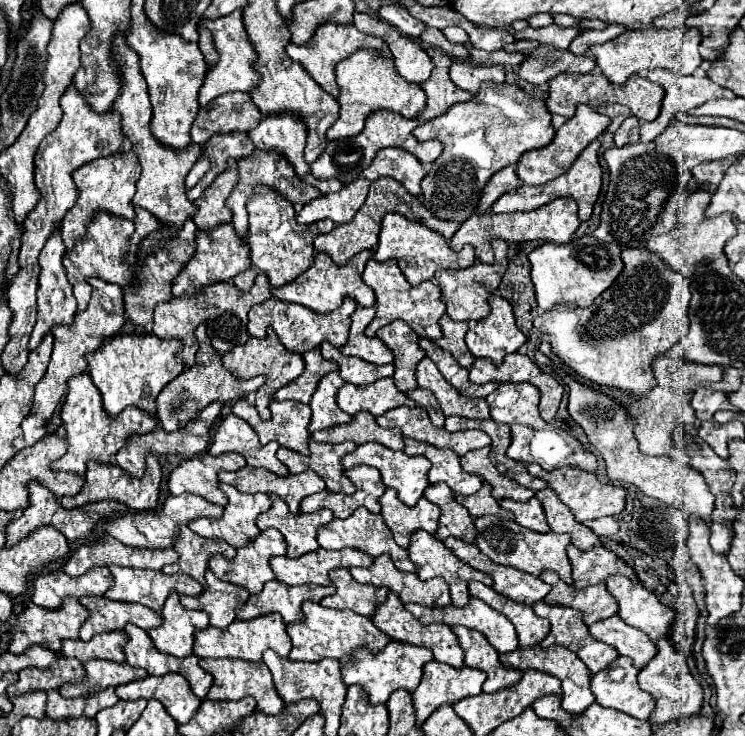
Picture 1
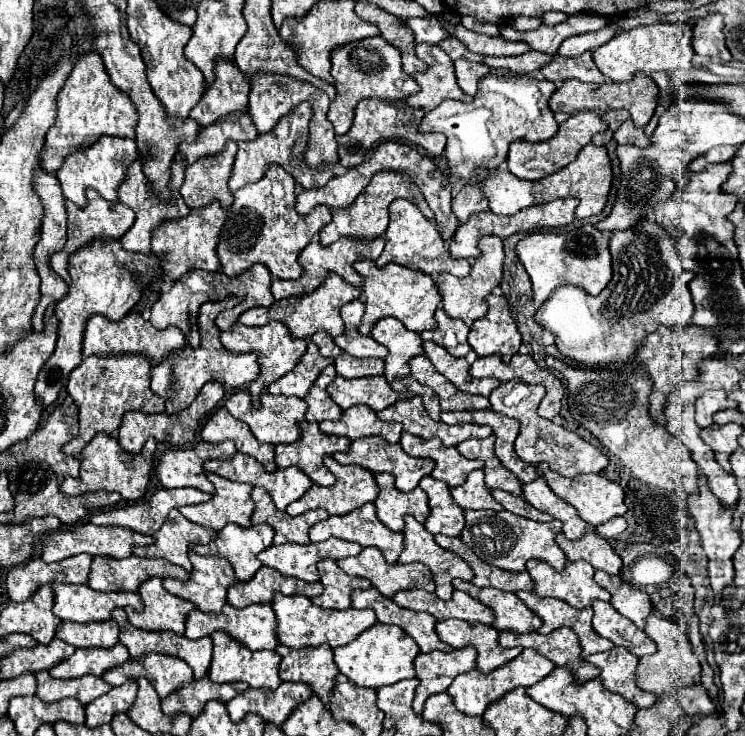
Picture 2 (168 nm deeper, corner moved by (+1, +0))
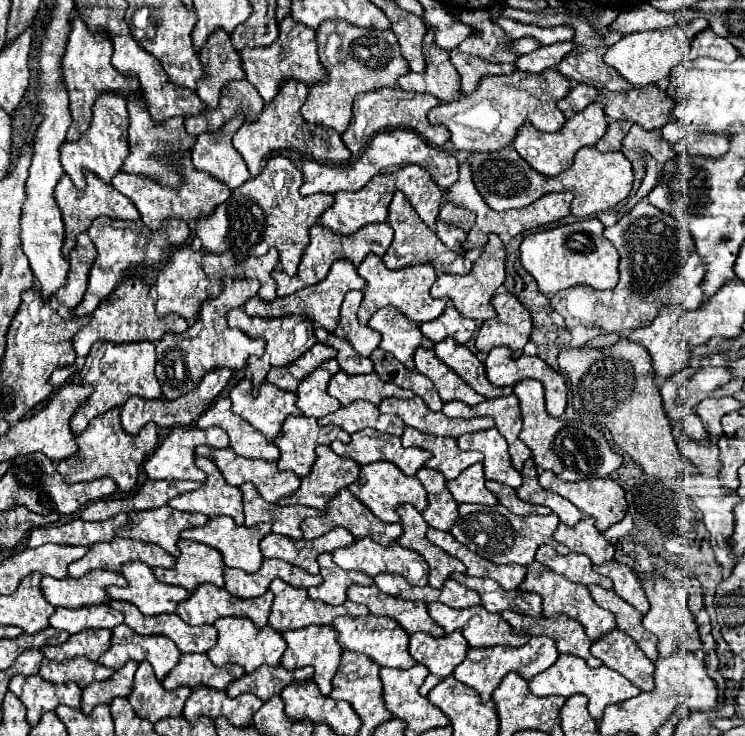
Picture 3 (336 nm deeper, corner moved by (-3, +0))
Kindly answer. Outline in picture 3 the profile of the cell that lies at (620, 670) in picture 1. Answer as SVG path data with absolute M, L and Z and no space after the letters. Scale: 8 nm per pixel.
M613 630L601 642L591 646L591 654L603 660L605 666L623 674L631 684L643 692L653 690L653 662L639 650L639 646L621 630Z

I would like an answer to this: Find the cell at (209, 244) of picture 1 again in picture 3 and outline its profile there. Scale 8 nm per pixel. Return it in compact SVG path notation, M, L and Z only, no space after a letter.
M183 154L179 158L179 168L185 176L185 182L181 188L173 190L173 188L167 188L167 186L157 186L157 182L149 182L149 178L133 178L131 174L125 174L121 170L121 174L117 174L117 178L113 178L113 186L125 194L127 198L131 198L131 202L137 206L139 214L141 214L141 220L143 224L149 228L149 230L159 230L165 226L165 220L171 220L171 218L177 218L177 220L183 220L183 222L199 222L201 218L213 214L213 210L225 202L225 198L231 196L231 190L217 182L213 176L205 174L205 172L199 172L193 168L193 164L189 162L189 154Z

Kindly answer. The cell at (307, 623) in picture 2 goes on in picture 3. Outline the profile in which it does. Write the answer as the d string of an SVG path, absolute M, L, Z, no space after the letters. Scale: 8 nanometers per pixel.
M273 580L271 582L271 588L269 588L273 594L275 594L275 600L273 600L273 608L271 608L271 616L269 616L269 626L273 630L277 630L279 634L287 632L287 630L297 630L297 628L305 628L305 626L311 626L311 624L317 624L317 626L333 626L333 620L339 618L339 616L351 616L351 618L361 618L361 616L369 616L369 608L363 606L363 604L355 604L355 602L345 602L341 606L329 606L329 604L321 604L321 602L313 602L305 590L301 588L291 588L287 582L283 580Z

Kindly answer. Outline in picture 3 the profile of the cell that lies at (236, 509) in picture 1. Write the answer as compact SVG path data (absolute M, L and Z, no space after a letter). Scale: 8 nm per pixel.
M195 458L195 464L207 474L207 482L201 490L177 496L169 502L171 508L181 512L201 512L207 518L231 516L237 524L243 524L243 494L239 488L229 486L217 466L207 458Z

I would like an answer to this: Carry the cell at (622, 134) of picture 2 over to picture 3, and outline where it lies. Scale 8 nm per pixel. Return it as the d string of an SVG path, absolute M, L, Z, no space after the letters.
M633 124L631 130L627 132L627 136L623 138L623 146L631 148L631 150L645 150L653 158L657 158L657 162L661 162L661 164L665 164L673 156L671 144L667 140L663 140L659 130L643 130L637 124Z

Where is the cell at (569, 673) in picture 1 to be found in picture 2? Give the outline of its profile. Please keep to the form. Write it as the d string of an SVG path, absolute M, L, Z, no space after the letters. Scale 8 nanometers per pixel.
M561 626L553 630L551 634L513 634L511 630L503 630L499 634L499 644L505 648L521 646L521 648L535 648L545 658L549 658L555 666L569 666L575 674L575 678L589 680L599 674L597 666L589 664L581 658L581 644L573 630Z

